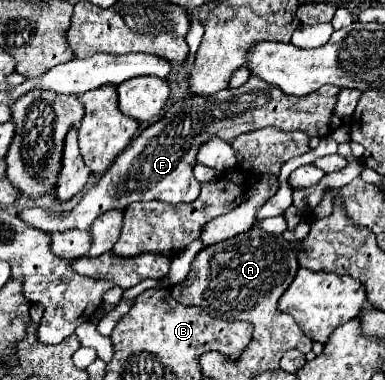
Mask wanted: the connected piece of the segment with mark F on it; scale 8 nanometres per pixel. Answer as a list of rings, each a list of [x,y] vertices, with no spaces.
[[[250,75],[250,79],[238,89],[224,89],[208,97],[188,97],[172,105],[158,123],[142,131],[72,211],[48,213],[42,207],[30,207],[20,211],[18,217],[26,225],[46,233],[56,233],[68,229],[90,229],[92,221],[102,213],[110,209],[126,209],[134,201],[158,199],[168,203],[190,203],[200,193],[192,167],[196,165],[196,149],[202,143],[212,137],[220,137],[230,143],[236,135],[262,129],[266,125],[274,125],[282,131],[304,131],[310,137],[328,137],[342,125],[342,119],[334,113],[338,93],[340,89],[334,85],[324,85],[308,97],[288,97],[286,93],[280,93],[276,85],[268,85],[266,81],[260,81],[260,77]]]

